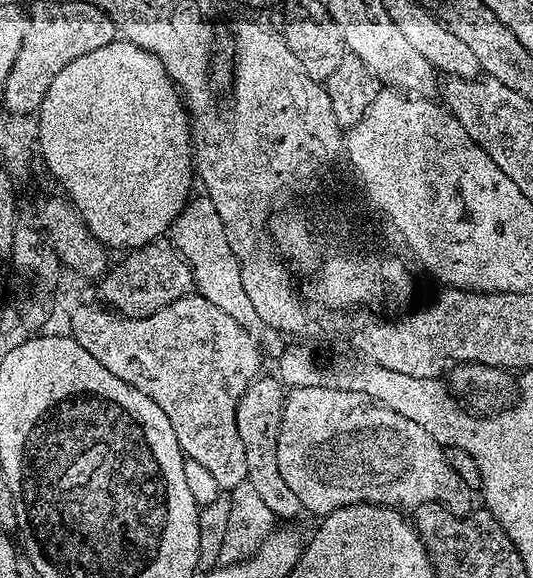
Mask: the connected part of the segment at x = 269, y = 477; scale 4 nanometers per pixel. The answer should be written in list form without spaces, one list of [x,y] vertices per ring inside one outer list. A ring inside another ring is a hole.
[[[256,377],[252,381],[237,406],[237,436],[241,436],[241,444],[245,448],[246,481],[253,484],[253,488],[275,514],[276,519],[295,518],[301,514],[303,505],[289,489],[289,484],[285,484],[284,478],[281,477],[281,468],[277,468],[277,436],[281,424],[285,387],[278,377],[263,377]]]

